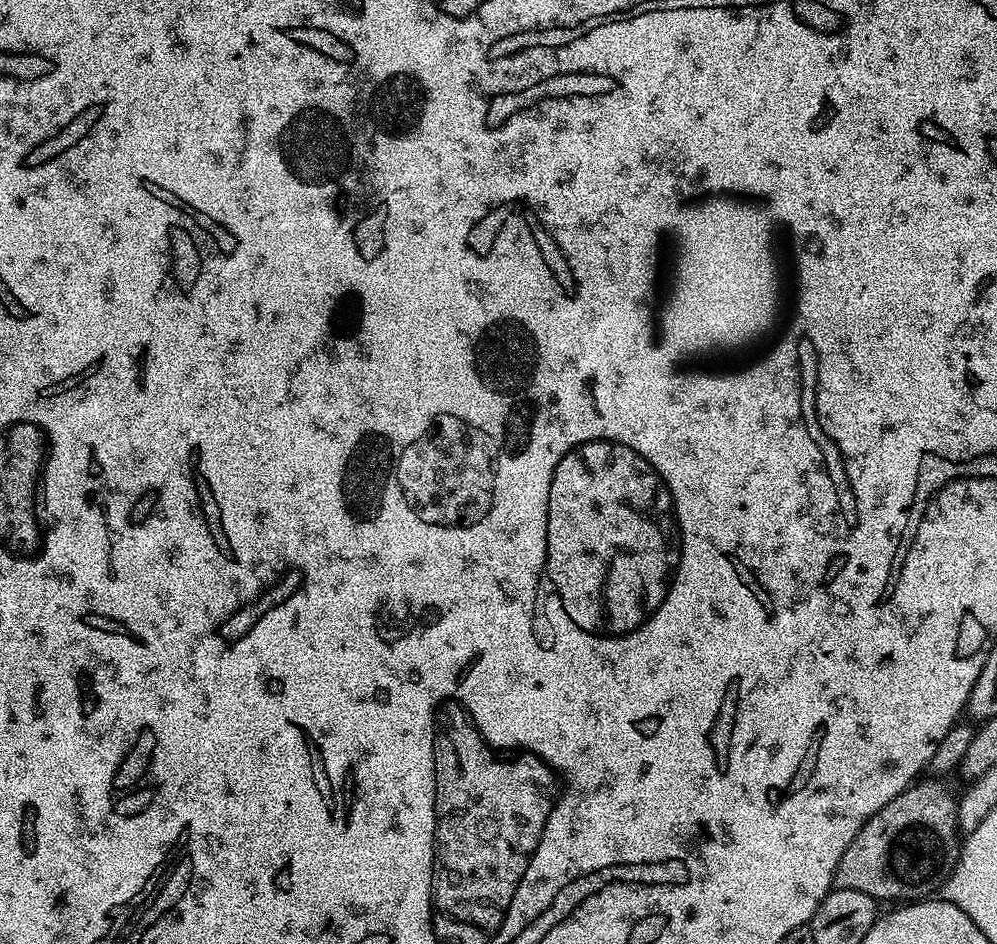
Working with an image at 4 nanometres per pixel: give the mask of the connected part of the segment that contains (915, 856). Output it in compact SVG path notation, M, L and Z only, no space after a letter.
M927 779L898 794L858 830L854 842L846 846L842 862L838 862L835 887L862 890L877 902L915 902L943 889L962 847L957 824L958 796L944 785L943 779Z

